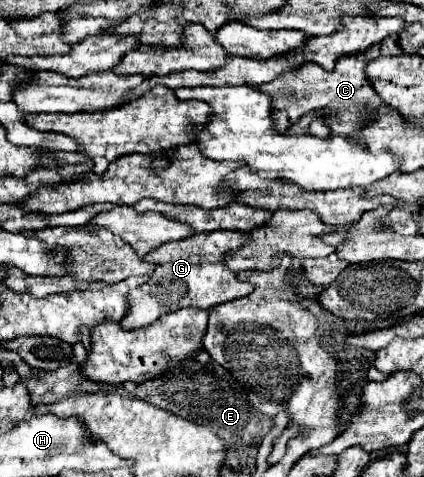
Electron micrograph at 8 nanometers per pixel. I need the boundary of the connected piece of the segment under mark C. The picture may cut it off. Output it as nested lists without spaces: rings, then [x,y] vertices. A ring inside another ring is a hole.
[[[379,45],[371,47],[367,53],[359,53],[355,57],[339,57],[339,61],[335,61],[335,69],[333,71],[325,71],[319,69],[319,65],[311,65],[311,61],[307,65],[299,65],[297,69],[291,69],[287,73],[281,73],[277,79],[259,85],[257,89],[263,89],[263,93],[271,93],[271,105],[275,105],[275,125],[277,129],[287,131],[291,125],[295,125],[305,113],[315,111],[315,109],[331,109],[331,117],[327,117],[327,125],[335,134],[355,133],[355,129],[359,129],[359,113],[363,113],[365,107],[373,107],[379,109],[383,105],[383,101],[373,93],[373,87],[369,85],[367,77],[365,77],[365,65],[369,59],[375,59],[381,55]],[[283,93],[295,93],[295,101],[287,101],[283,97]]]

